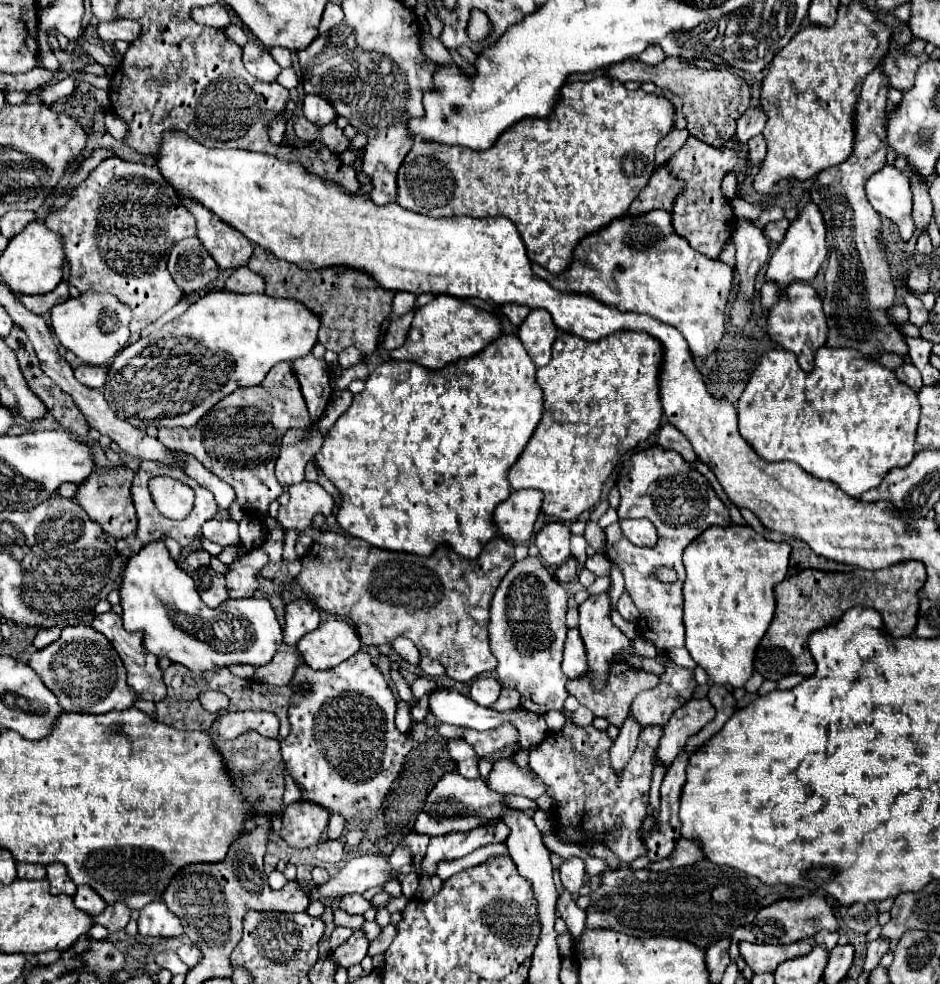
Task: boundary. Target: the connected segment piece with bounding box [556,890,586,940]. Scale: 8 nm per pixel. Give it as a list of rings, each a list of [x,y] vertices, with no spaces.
[[[564,890],[562,894],[558,894],[558,902],[556,902],[556,910],[560,914],[560,918],[566,922],[570,934],[578,940],[582,930],[584,930],[584,920],[586,920],[586,914],[584,910],[580,910],[576,906],[576,900],[572,898],[572,894],[568,890]]]

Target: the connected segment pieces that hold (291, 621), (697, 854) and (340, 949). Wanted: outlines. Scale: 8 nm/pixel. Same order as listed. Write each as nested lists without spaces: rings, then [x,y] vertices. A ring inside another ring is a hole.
[[[296,598],[286,604],[286,626],[284,626],[284,642],[296,646],[296,642],[318,628],[320,610],[306,598]]]
[[[680,838],[676,848],[674,848],[674,854],[670,854],[670,858],[664,858],[660,862],[652,862],[648,866],[648,870],[668,870],[668,868],[674,868],[674,866],[694,864],[694,862],[698,862],[702,858],[704,858],[704,854],[700,852],[700,848],[698,848],[698,844],[694,840]]]
[[[356,930],[344,944],[330,948],[330,960],[334,962],[336,968],[350,968],[354,964],[360,964],[366,952],[368,952],[368,940],[360,930]]]

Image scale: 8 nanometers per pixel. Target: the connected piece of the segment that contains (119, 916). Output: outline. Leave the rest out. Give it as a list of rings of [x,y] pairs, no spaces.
[[[122,902],[110,904],[110,906],[106,906],[106,910],[98,918],[94,918],[94,922],[106,926],[110,932],[122,930],[130,922],[130,908],[122,906]]]

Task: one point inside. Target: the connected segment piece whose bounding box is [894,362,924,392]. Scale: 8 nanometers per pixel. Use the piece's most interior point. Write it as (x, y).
(908, 373)

